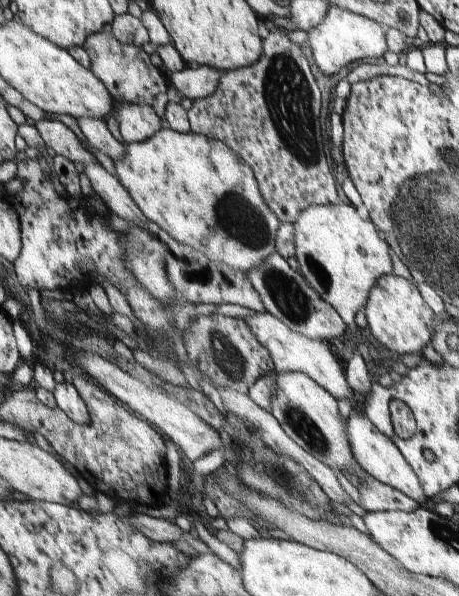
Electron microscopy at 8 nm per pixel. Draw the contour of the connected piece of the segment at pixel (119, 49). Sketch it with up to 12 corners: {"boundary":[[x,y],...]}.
{"boundary":[[94,33],[82,49],[118,105],[152,105],[160,71],[134,45]]}

